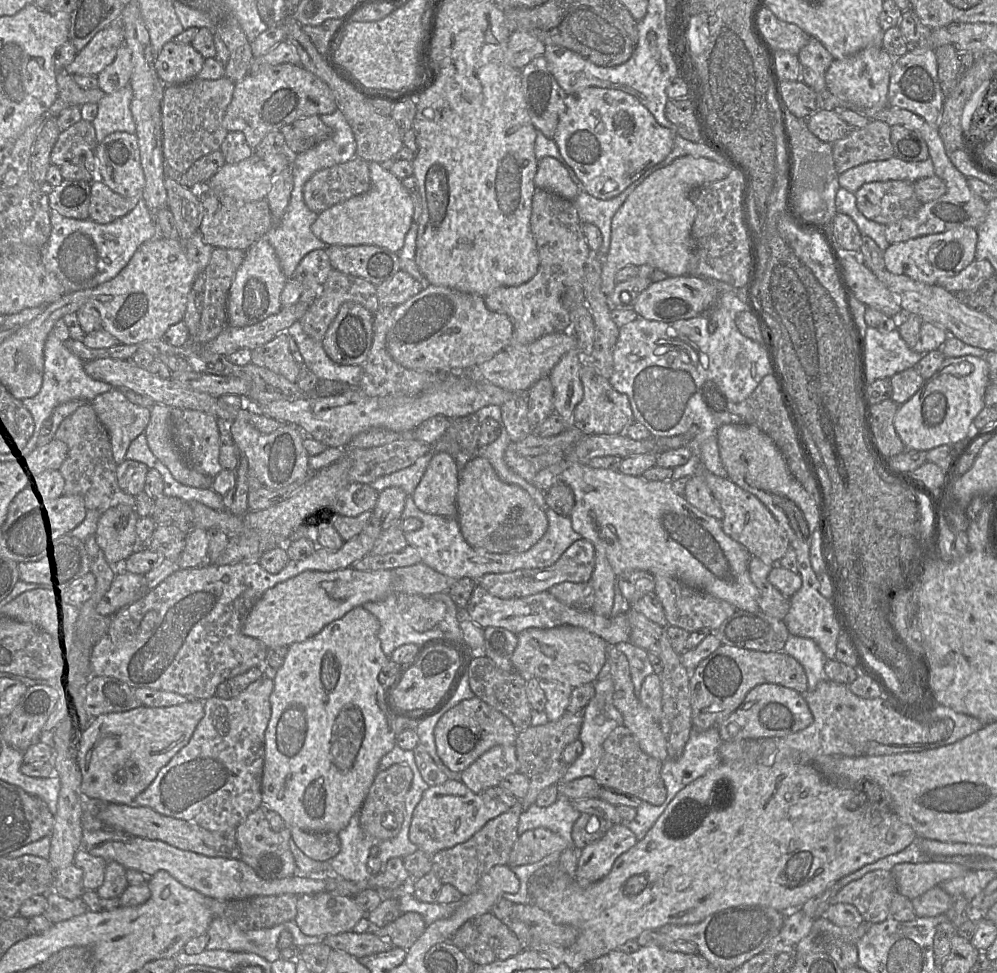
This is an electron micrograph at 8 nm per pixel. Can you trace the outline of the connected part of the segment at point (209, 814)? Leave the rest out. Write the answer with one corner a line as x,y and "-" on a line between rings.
267,676
249,684
230,699
216,695
204,701
204,716
189,742
160,769
153,782
134,800
134,804
149,807
166,815
194,822
212,831
224,833
236,828
251,812
261,807
261,783
264,766
264,735
271,717
270,695
274,682

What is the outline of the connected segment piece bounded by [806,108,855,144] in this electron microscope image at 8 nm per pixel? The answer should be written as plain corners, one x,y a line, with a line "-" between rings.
821,109
806,119
808,129
823,142
834,143
852,129
836,110

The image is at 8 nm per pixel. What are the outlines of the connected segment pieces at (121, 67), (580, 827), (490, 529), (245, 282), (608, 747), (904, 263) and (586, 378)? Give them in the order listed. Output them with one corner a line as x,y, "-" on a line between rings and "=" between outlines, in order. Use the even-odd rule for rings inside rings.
123,43
119,47
114,61
97,75
98,87
105,94
113,94
129,85
131,73
131,52
=
582,813
572,828
573,847
582,850
600,840
614,823
599,815
=
479,456
471,459
460,471
457,520
469,545
497,554
520,553
530,549
548,528
545,512
527,491
501,480
490,462
=
265,235
246,250
245,259
235,273
228,295
228,325
246,327
278,313
282,308
281,293
287,282
275,250
=
617,726
603,743
603,755
594,778
602,788
618,789
637,796
652,805
661,805
667,789
661,778
663,762
642,751
633,733
625,726
=
971,227
917,237
891,244
883,252
884,265
893,274
906,275
916,281
936,285
941,277
953,277
975,260
977,241
977,231
=
584,358
580,379
583,386
583,398
574,409
573,426
585,436
624,434
626,429
635,422
627,395
616,391
609,379
602,377

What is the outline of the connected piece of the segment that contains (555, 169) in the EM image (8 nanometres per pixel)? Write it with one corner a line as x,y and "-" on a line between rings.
544,157
538,161
535,185
536,189
546,189
572,201
578,195
578,187
570,178
568,171
553,157

